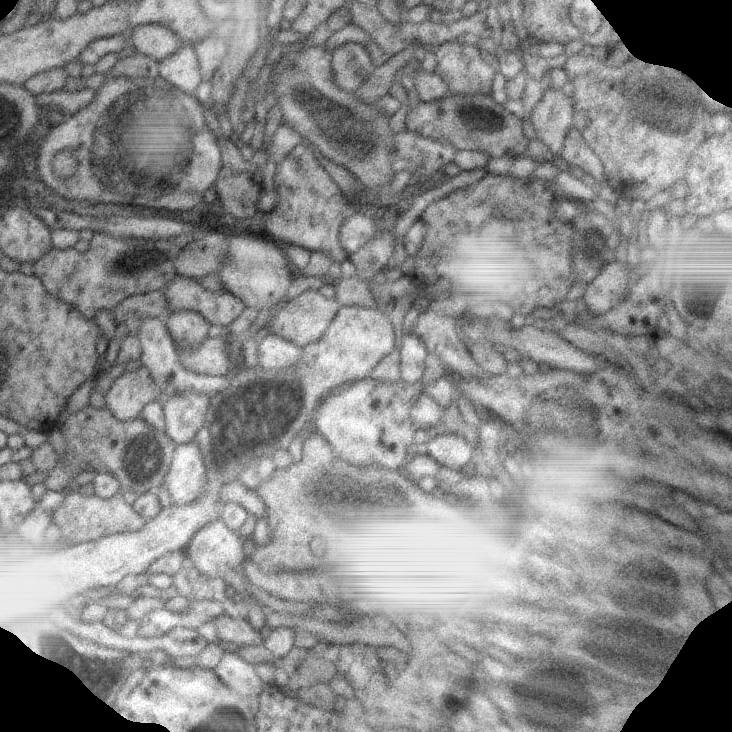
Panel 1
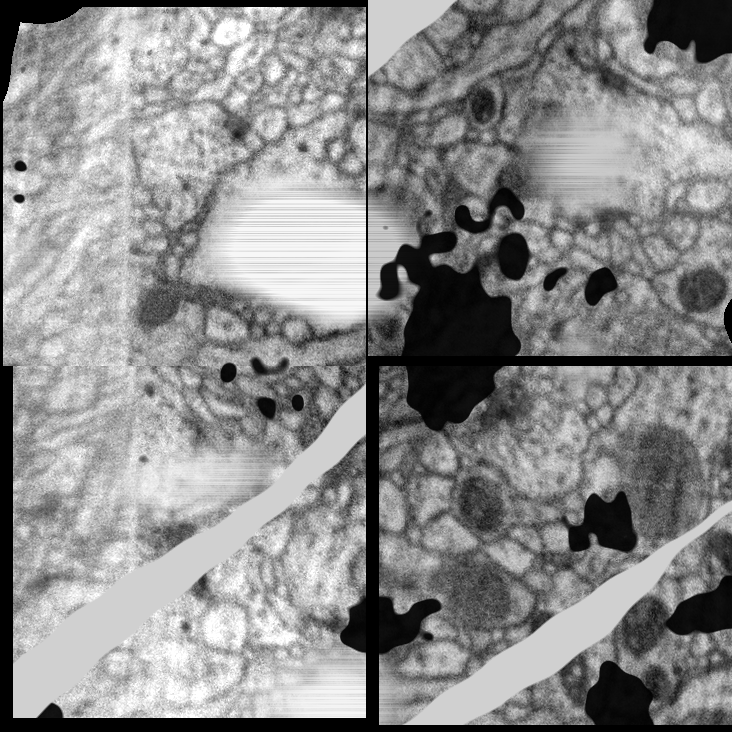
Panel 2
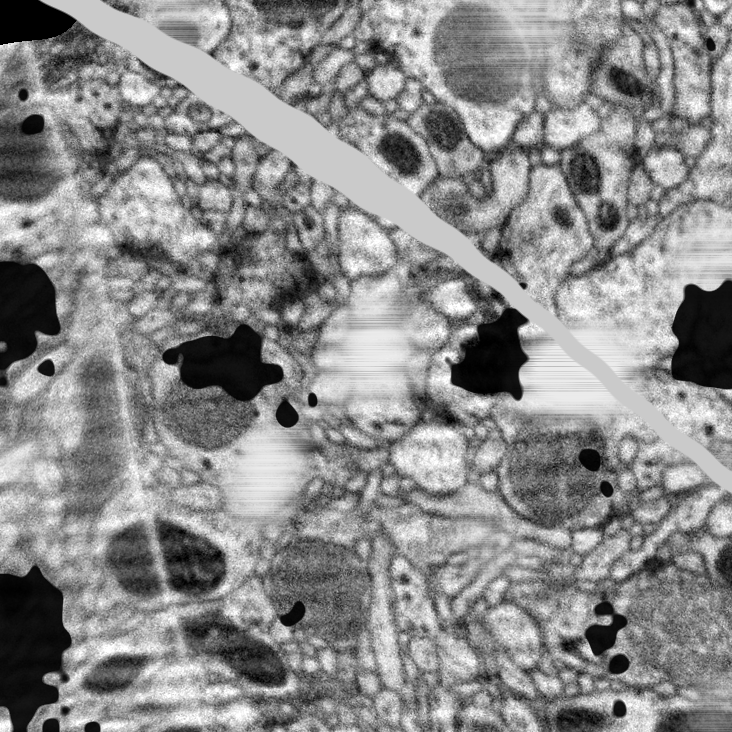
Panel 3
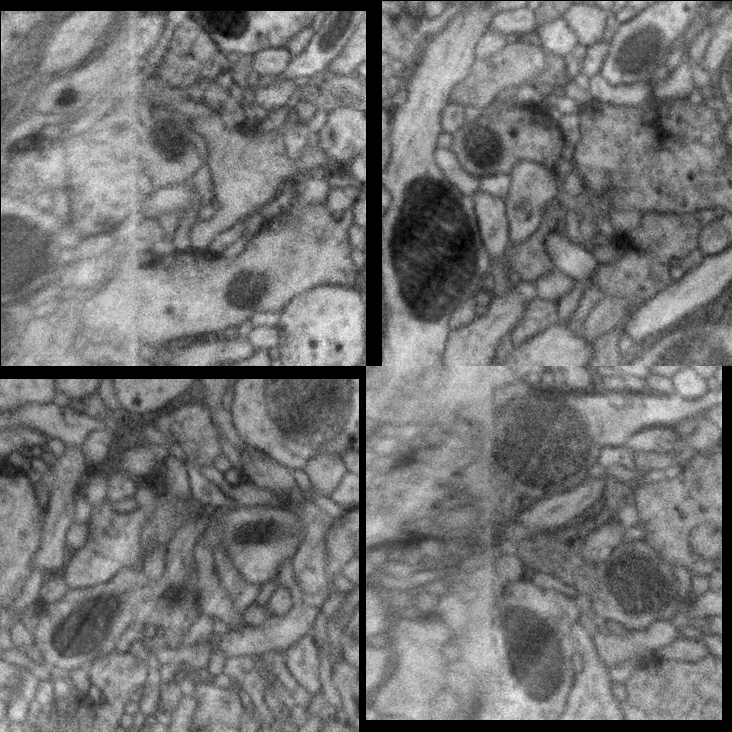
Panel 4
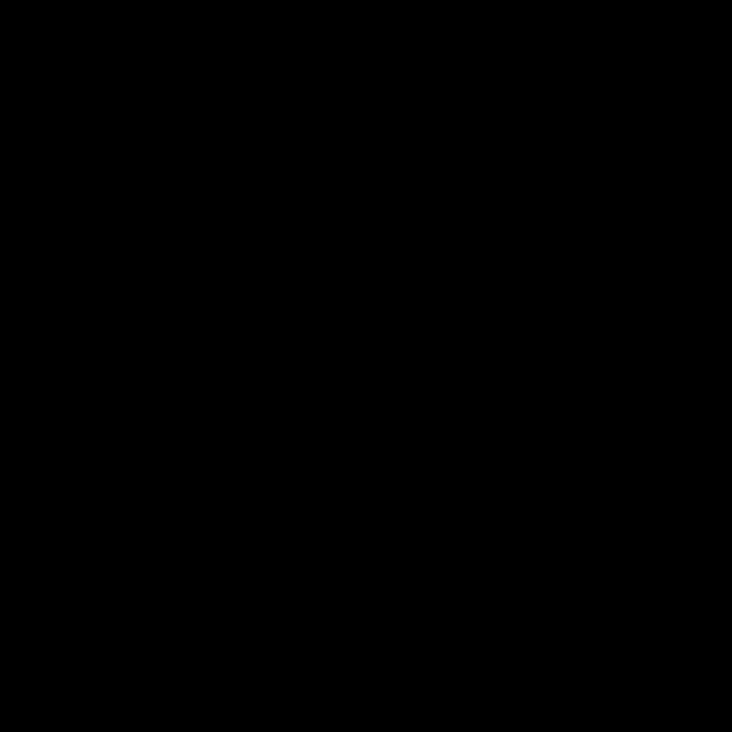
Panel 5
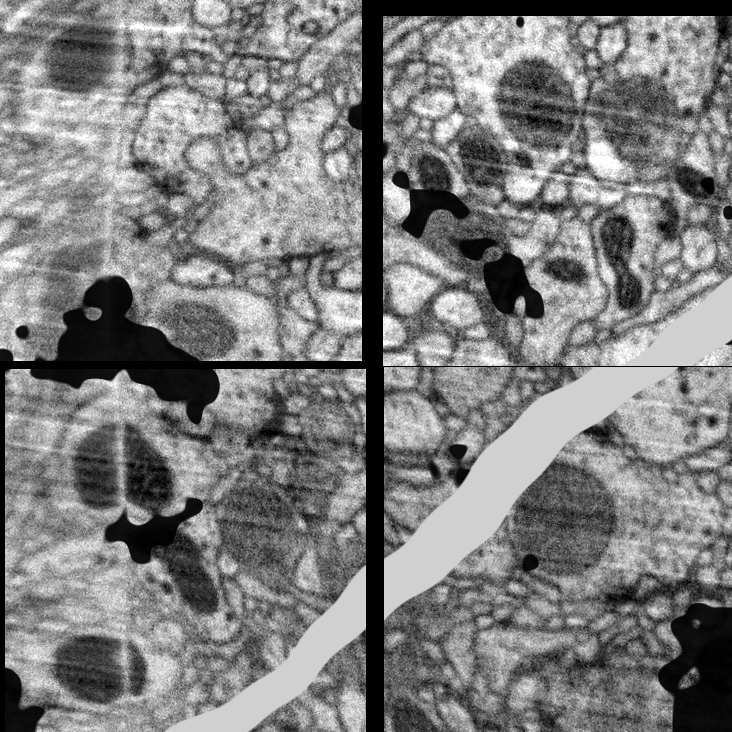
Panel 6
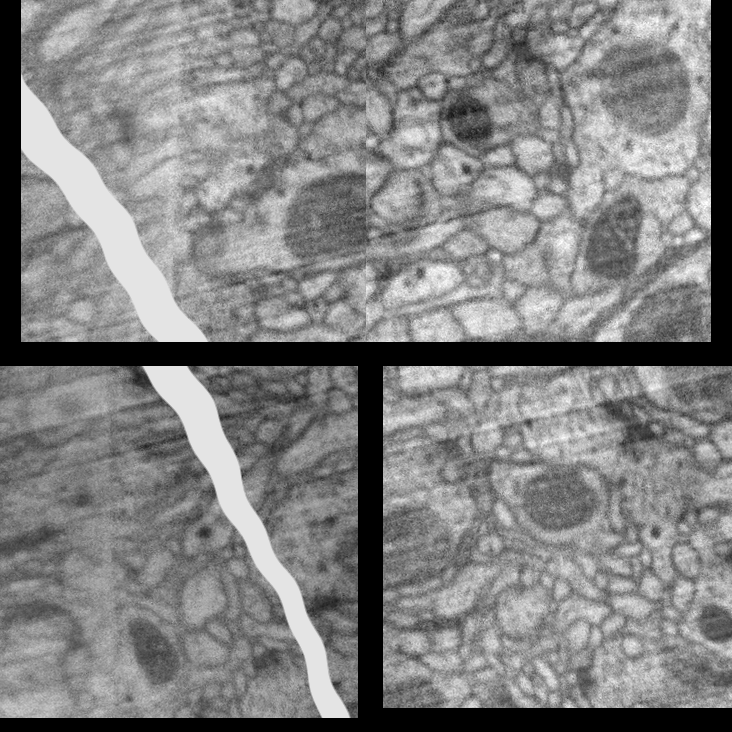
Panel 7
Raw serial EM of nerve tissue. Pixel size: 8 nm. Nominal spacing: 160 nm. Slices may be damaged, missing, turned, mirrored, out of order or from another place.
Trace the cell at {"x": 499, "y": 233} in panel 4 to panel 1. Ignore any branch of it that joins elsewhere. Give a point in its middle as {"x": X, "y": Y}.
{"x": 185, "y": 413}

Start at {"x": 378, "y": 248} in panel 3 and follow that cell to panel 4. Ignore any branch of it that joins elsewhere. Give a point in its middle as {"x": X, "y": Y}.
{"x": 349, "y": 132}

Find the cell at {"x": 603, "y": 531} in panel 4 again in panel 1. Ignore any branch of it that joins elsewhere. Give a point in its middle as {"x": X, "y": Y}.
{"x": 606, "y": 287}

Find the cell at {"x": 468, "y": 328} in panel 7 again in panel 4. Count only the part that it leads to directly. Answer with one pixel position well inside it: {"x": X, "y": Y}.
{"x": 146, "y": 383}

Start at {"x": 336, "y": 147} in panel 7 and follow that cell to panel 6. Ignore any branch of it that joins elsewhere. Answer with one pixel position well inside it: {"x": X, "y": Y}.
{"x": 288, "y": 207}

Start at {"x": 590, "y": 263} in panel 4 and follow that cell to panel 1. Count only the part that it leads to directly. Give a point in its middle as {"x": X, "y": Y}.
{"x": 158, "y": 354}

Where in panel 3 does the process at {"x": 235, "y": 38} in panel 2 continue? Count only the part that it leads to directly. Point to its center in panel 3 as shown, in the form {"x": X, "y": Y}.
{"x": 137, "y": 90}

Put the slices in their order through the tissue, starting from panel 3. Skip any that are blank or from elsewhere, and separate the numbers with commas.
3, 6, 2, 7, 1, 4

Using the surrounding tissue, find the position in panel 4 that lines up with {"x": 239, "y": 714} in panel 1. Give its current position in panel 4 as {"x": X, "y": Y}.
{"x": 232, "y": 31}

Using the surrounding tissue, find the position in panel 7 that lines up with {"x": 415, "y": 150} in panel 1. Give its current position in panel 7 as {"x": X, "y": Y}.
{"x": 510, "y": 524}

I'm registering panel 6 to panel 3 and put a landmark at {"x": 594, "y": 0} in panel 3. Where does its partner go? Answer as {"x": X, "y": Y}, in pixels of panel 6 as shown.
{"x": 667, "y": 84}

